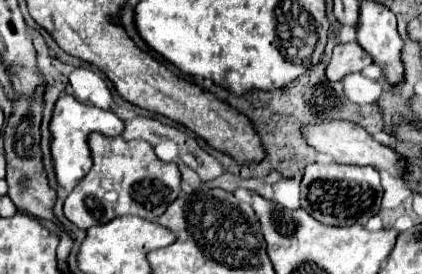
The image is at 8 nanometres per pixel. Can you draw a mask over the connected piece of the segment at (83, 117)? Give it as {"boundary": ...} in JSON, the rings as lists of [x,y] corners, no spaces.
{"boundary":[[[61,95],[59,101],[55,103],[55,111],[53,111],[53,119],[51,119],[51,135],[53,135],[51,153],[53,153],[59,185],[65,187],[67,193],[71,193],[75,189],[75,185],[91,169],[93,161],[91,161],[87,139],[93,131],[99,131],[109,137],[117,137],[123,133],[123,129],[125,129],[125,123],[115,113],[111,113],[107,109],[97,109],[93,105],[83,105],[71,95]]]}

